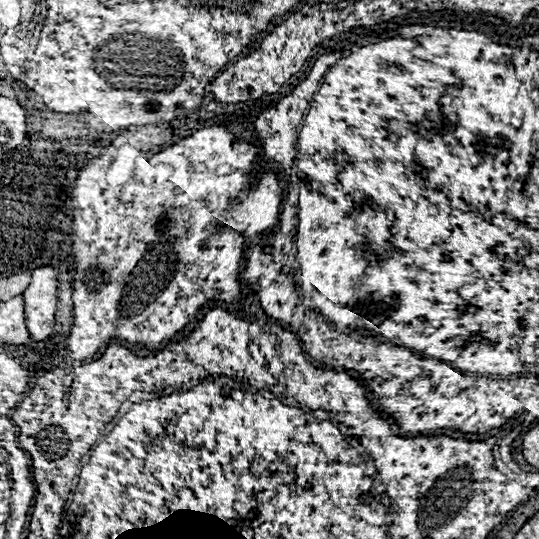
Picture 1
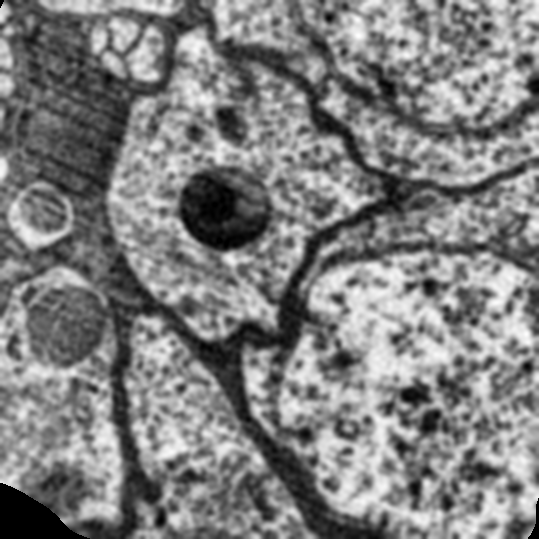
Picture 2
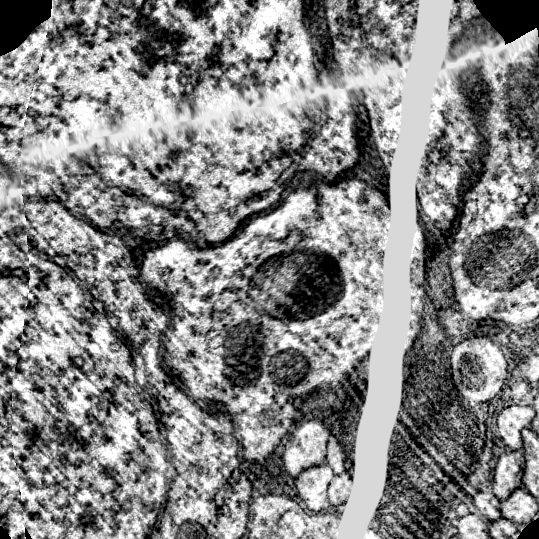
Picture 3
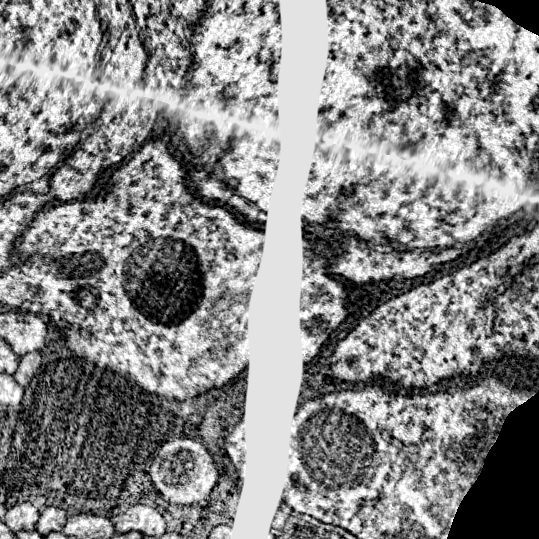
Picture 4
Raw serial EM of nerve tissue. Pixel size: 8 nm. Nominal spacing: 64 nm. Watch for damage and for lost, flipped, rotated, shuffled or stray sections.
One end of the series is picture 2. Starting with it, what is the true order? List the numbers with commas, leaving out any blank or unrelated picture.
2, 4, 3, 1

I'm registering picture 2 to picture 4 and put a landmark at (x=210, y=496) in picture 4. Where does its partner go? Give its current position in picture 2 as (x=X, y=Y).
(x=16, y=239)

